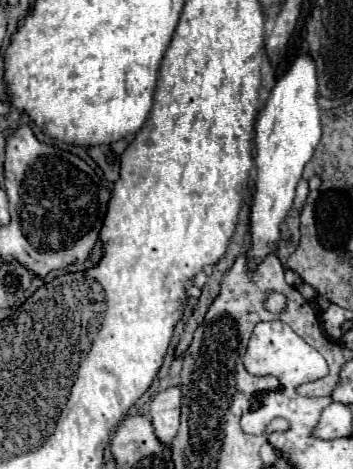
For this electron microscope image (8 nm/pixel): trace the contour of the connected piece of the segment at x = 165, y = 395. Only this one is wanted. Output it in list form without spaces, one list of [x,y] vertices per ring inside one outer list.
[[[168,387],[166,391],[160,391],[154,401],[150,403],[150,415],[152,415],[152,425],[156,429],[156,435],[160,441],[166,445],[172,443],[172,439],[178,433],[180,427],[180,389],[178,387]]]

